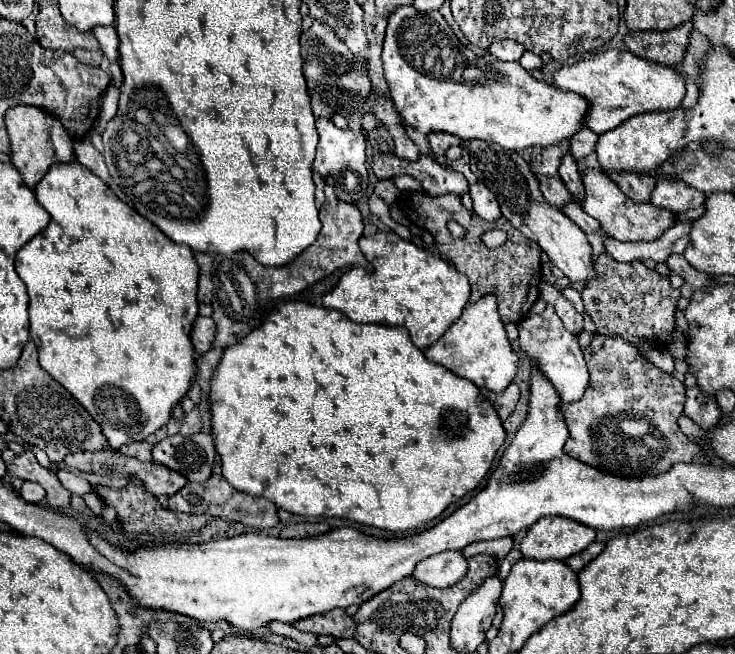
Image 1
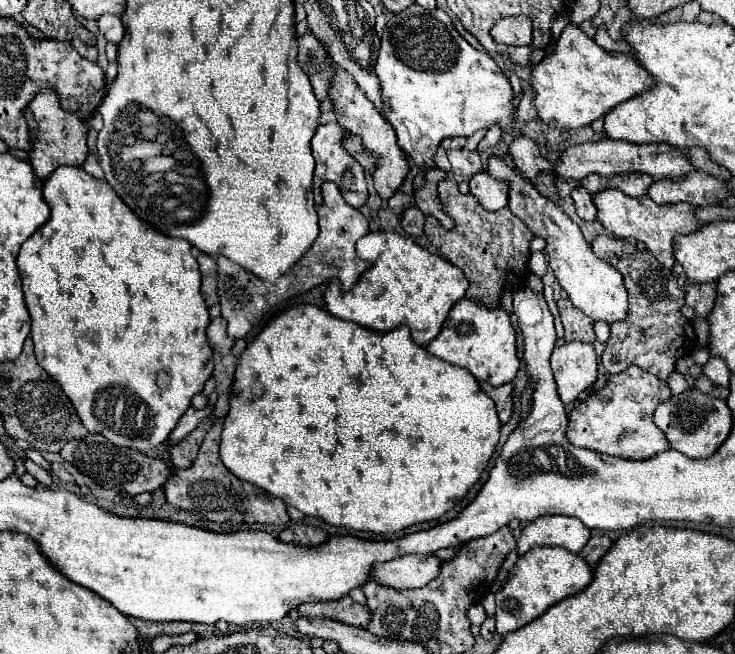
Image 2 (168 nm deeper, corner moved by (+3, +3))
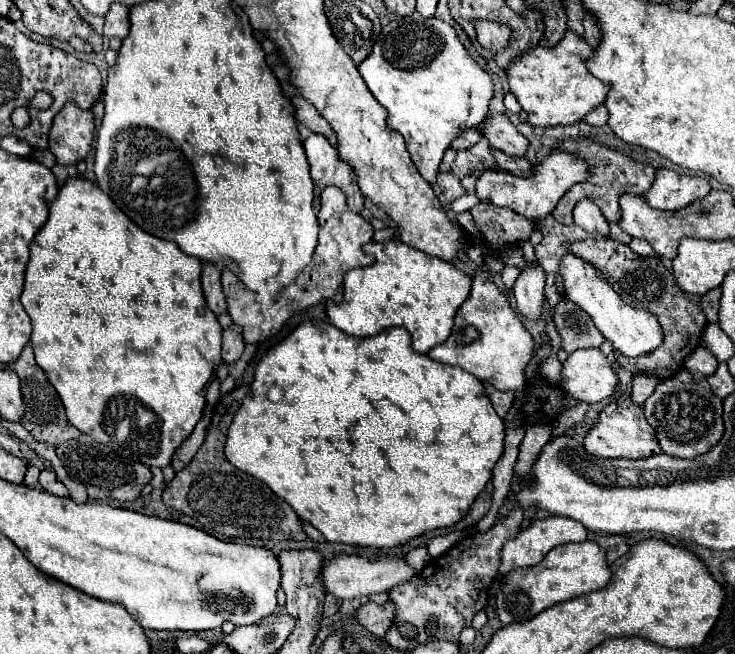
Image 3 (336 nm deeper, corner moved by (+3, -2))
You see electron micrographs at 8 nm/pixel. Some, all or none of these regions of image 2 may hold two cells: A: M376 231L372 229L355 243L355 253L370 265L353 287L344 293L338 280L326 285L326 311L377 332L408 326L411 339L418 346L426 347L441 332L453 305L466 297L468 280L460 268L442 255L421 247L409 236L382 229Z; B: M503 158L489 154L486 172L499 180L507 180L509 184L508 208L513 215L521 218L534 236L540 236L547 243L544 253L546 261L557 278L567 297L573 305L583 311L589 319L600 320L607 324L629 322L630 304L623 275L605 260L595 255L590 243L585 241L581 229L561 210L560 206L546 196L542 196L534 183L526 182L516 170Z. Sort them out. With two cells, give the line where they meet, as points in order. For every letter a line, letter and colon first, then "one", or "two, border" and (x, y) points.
A: one
B: one

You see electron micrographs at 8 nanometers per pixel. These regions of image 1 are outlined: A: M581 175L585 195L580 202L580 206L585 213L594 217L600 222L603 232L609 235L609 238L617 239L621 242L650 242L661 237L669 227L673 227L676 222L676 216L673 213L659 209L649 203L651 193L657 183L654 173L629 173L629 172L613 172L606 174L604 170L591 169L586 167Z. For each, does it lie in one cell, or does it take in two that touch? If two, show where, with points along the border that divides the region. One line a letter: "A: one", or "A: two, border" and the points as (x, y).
A: two, border (609, 174), (609, 177), (615, 184), (630, 198), (636, 202), (648, 202)

